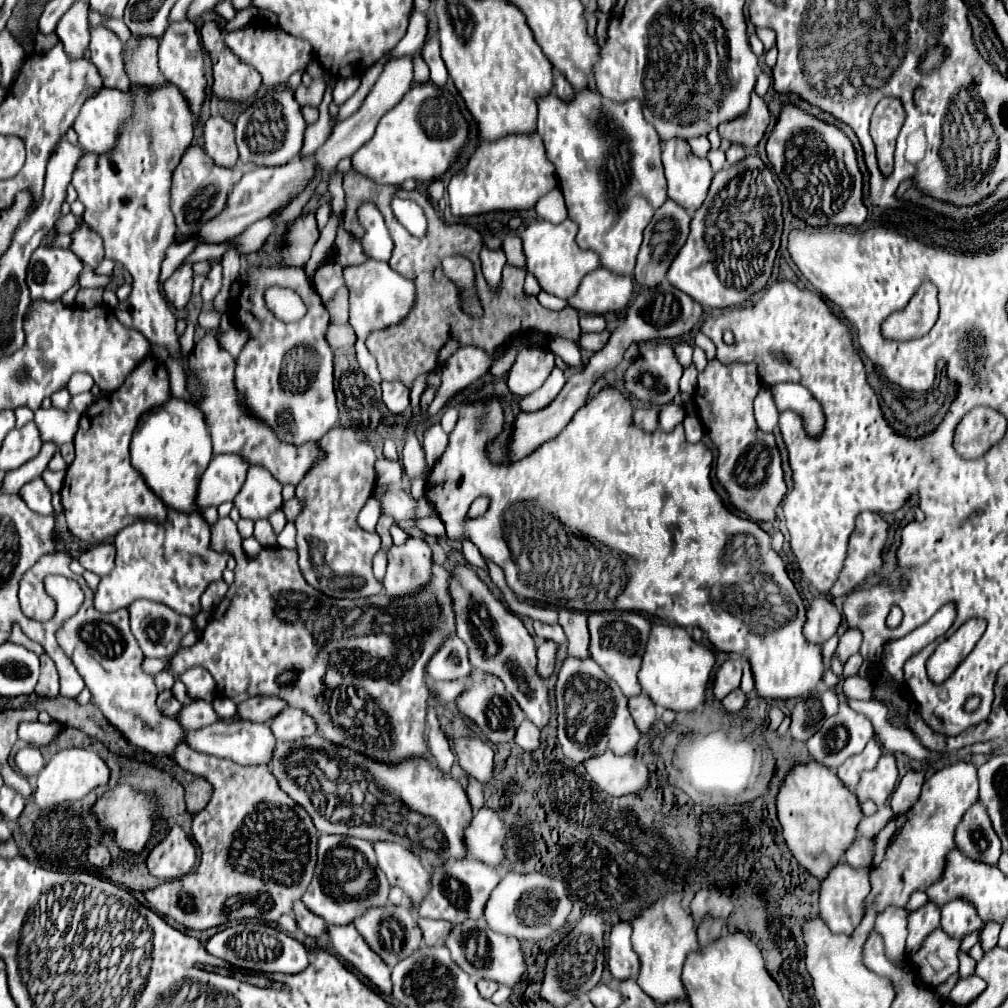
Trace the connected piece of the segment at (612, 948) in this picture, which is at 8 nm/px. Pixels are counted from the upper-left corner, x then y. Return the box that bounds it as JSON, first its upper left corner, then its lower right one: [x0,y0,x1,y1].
[608,922,640,982]

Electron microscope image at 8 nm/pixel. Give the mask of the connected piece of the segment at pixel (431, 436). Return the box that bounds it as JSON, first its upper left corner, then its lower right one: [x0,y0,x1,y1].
[424,424,448,466]

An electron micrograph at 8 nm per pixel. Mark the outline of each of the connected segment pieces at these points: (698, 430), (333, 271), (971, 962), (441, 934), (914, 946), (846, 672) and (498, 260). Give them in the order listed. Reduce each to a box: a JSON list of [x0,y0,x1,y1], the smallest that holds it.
[[683,415,704,443],[314,262,344,302],[958,952,976,978],[410,908,453,946],[906,902,940,956],[843,653,864,678],[480,246,506,290]]

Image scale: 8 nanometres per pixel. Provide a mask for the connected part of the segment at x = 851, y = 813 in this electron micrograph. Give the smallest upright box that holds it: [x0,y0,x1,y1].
[776,760,862,880]

